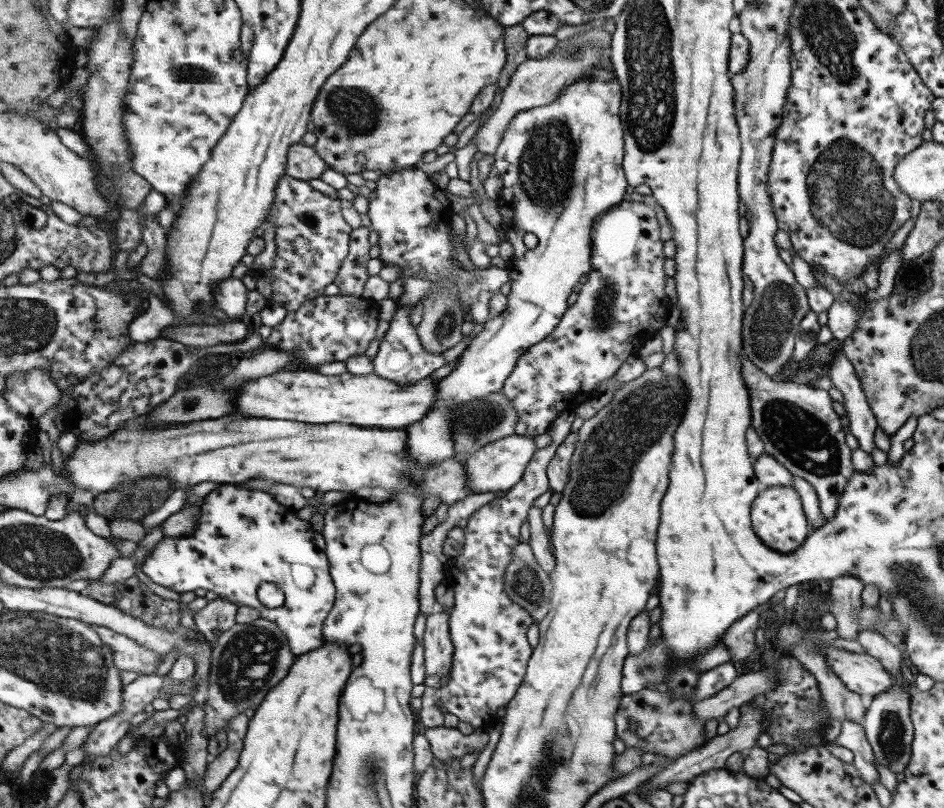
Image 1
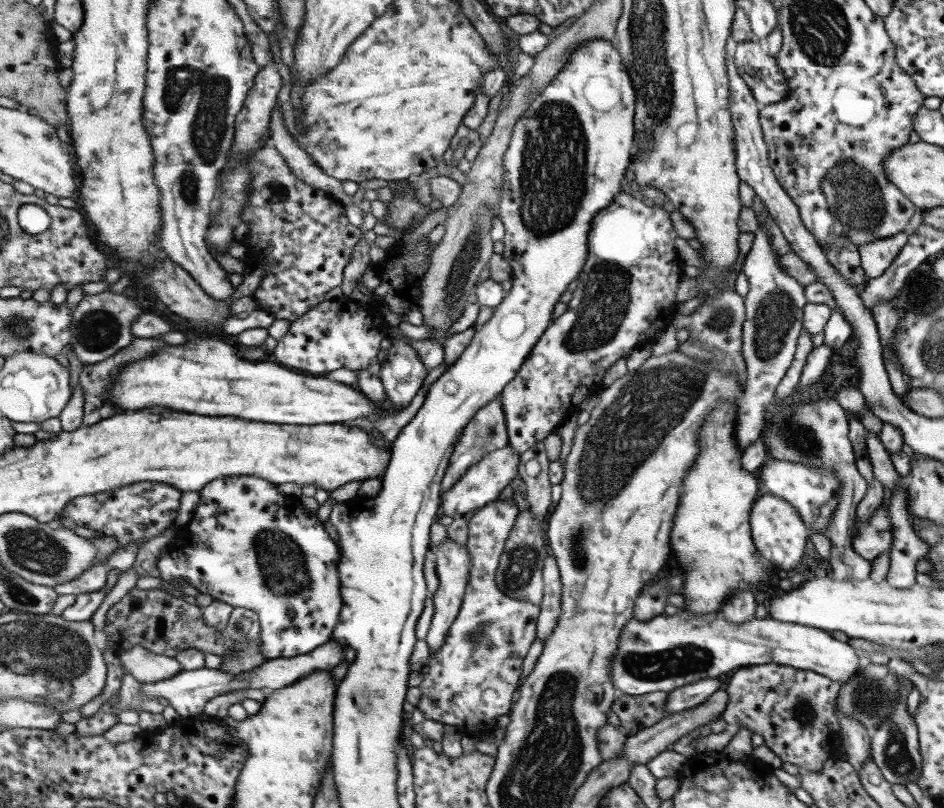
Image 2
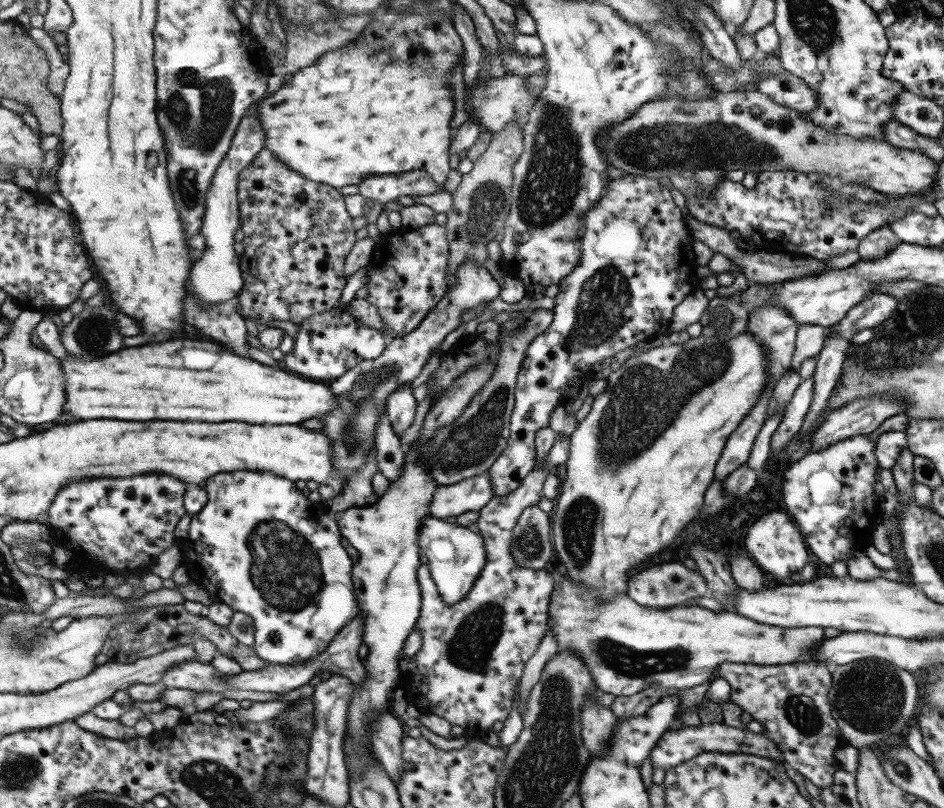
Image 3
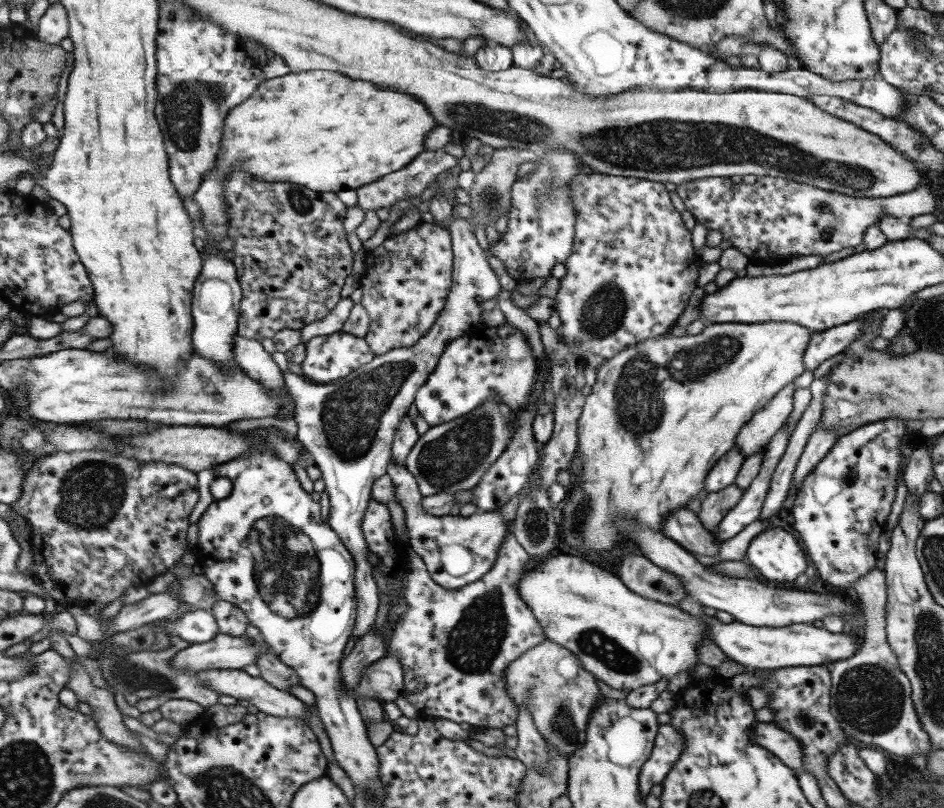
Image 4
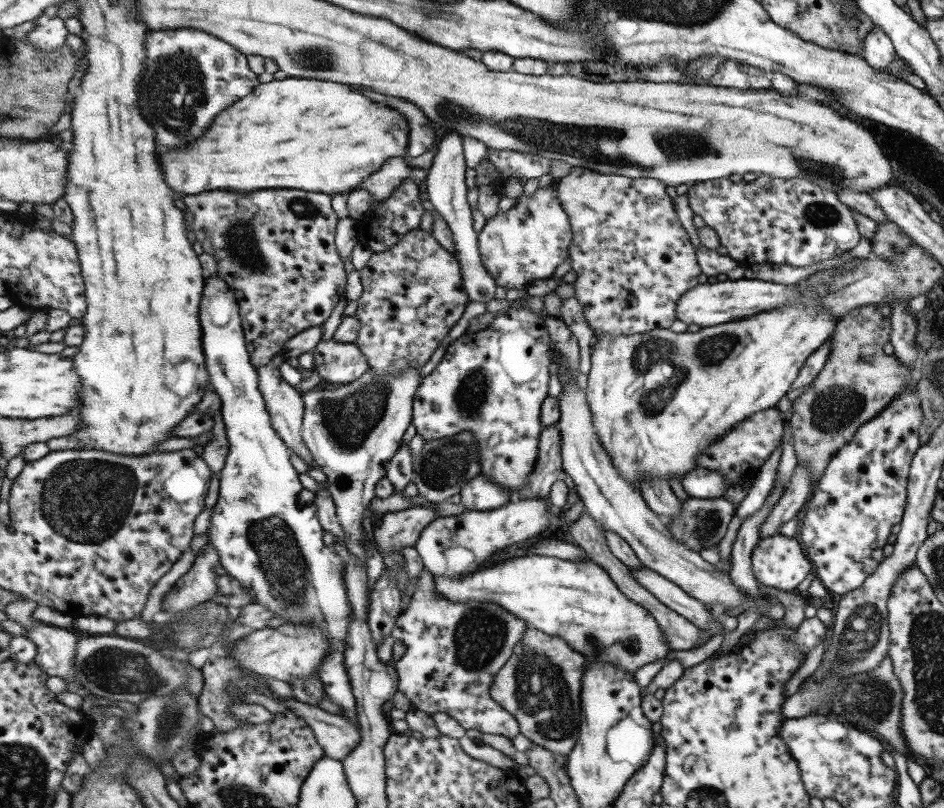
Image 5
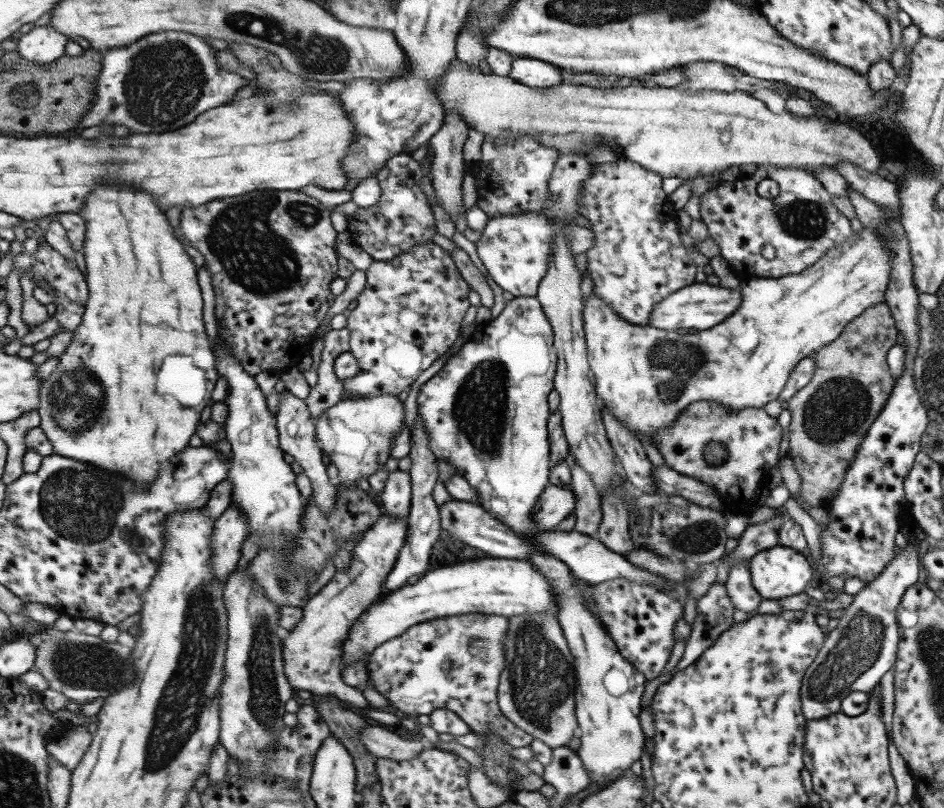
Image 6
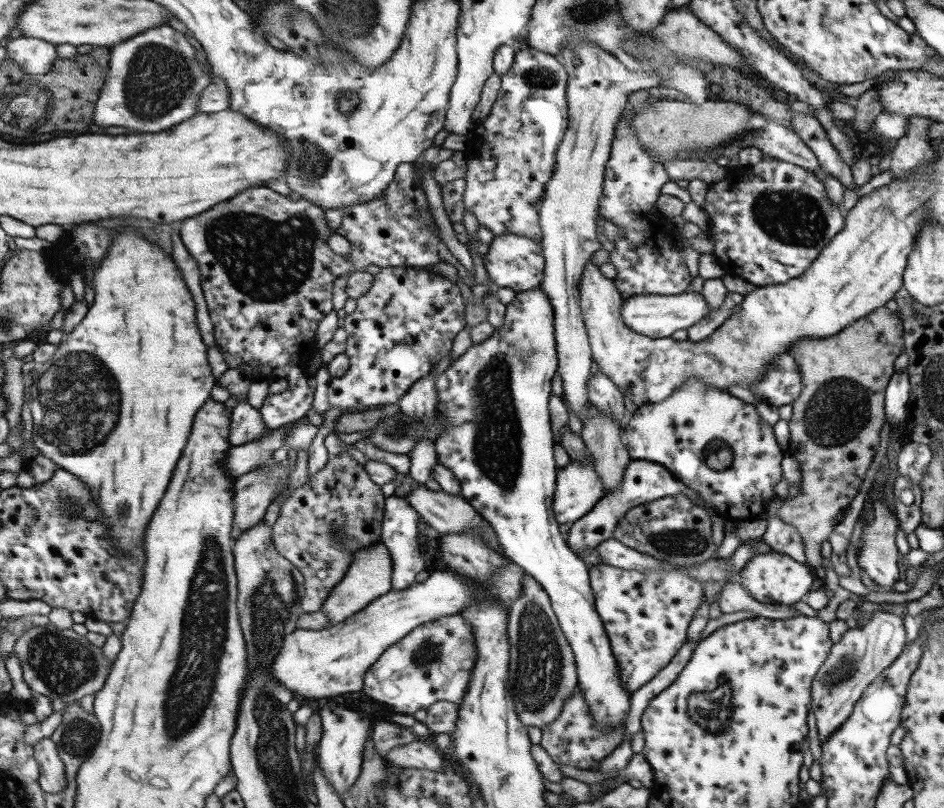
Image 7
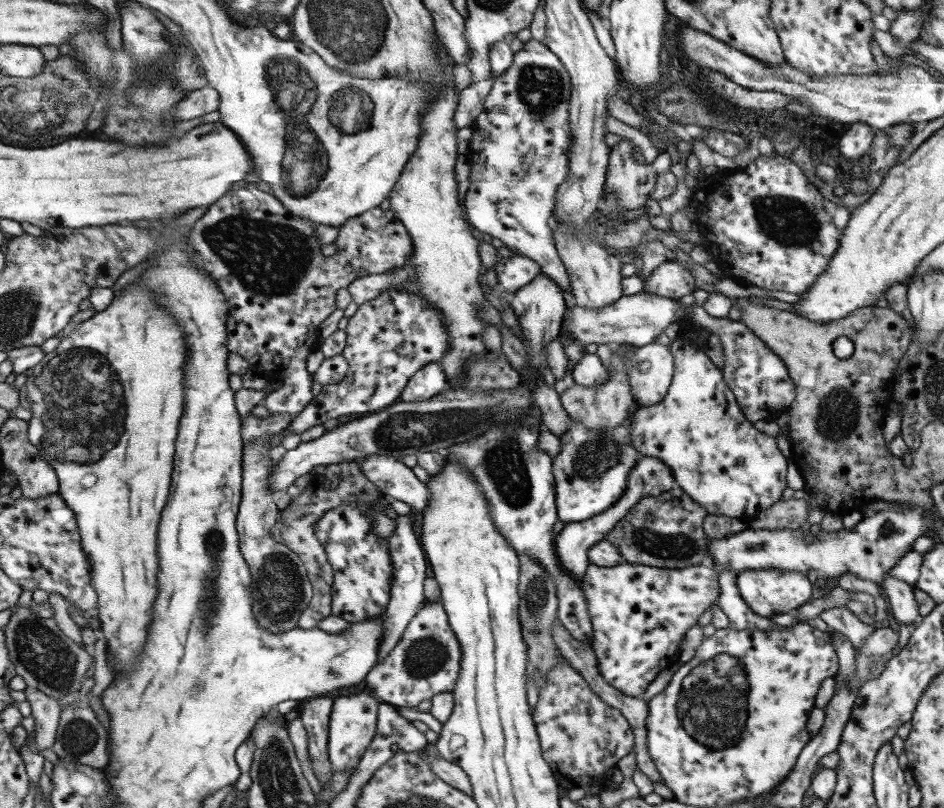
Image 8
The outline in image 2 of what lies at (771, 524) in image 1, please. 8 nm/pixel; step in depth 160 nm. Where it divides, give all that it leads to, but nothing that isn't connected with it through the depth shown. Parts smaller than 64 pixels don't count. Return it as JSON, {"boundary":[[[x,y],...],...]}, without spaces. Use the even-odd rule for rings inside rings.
{"boundary":[[[768,492],[753,501],[748,519],[751,540],[757,552],[776,569],[788,575],[794,568],[799,568],[806,547],[810,545],[808,528],[800,520],[795,508],[791,507],[786,500]]]}

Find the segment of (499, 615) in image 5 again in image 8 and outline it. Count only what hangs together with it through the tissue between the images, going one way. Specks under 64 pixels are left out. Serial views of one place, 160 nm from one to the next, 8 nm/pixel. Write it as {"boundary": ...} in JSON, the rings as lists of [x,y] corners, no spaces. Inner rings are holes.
{"boundary":[[[429,601],[428,604],[423,605],[408,624],[402,639],[390,656],[384,658],[384,661],[377,664],[374,670],[367,675],[366,685],[381,702],[391,703],[405,711],[409,708],[416,708],[423,700],[432,700],[435,695],[455,690],[461,671],[460,654],[462,654],[460,640],[454,628],[450,625],[450,618],[444,604],[441,601]]]}

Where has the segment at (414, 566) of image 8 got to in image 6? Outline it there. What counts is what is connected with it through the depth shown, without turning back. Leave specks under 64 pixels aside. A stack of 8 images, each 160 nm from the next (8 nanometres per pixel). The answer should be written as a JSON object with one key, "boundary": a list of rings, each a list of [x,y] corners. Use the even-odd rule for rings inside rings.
{"boundary":[[[400,469],[390,472],[385,490],[380,494],[386,515],[403,520],[412,511],[412,474]]]}

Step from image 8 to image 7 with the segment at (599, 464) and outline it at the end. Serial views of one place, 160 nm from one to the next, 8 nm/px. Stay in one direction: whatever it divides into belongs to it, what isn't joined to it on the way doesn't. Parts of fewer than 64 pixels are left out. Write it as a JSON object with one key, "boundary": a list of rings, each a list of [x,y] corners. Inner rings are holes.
{"boundary":[[[586,453],[584,460],[569,459],[567,466],[556,471],[556,481],[551,503],[553,517],[555,517],[557,524],[573,523],[585,516],[586,513],[589,513],[593,505],[603,496],[605,496],[604,488],[602,488],[601,481],[595,474],[590,455]]]}

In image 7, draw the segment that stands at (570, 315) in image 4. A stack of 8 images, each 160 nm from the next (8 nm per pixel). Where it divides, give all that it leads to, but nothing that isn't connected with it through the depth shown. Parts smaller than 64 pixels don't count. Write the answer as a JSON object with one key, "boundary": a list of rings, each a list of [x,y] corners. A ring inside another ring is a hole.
{"boundary":[[[624,114],[624,118],[615,126],[610,147],[604,166],[598,214],[611,223],[618,223],[618,230],[621,231],[617,240],[611,243],[609,253],[608,263],[617,271],[611,283],[615,285],[622,300],[635,295],[681,294],[690,284],[689,272],[683,255],[668,245],[670,220],[655,210],[661,186],[671,179],[662,163],[655,162],[642,149],[634,128],[630,126],[628,114]],[[651,226],[655,232],[653,238],[649,236]]]}

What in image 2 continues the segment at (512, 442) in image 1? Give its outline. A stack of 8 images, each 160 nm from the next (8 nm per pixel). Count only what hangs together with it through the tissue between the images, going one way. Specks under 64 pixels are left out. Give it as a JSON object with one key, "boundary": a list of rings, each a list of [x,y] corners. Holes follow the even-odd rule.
{"boundary":[[[507,444],[503,448],[496,448],[484,454],[475,464],[472,464],[459,477],[459,482],[444,493],[441,512],[438,518],[447,516],[455,518],[463,516],[471,510],[479,510],[488,502],[495,501],[497,496],[518,474],[518,454]]]}

